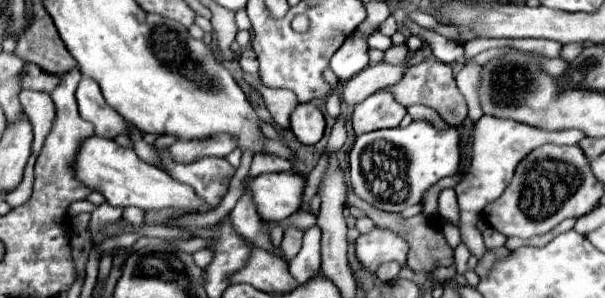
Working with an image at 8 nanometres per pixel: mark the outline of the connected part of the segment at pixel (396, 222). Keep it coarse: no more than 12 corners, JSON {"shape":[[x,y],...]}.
{"shape":[[355,191],[349,201],[409,243],[407,267],[431,273],[453,265],[453,249],[425,215],[383,213]]}

